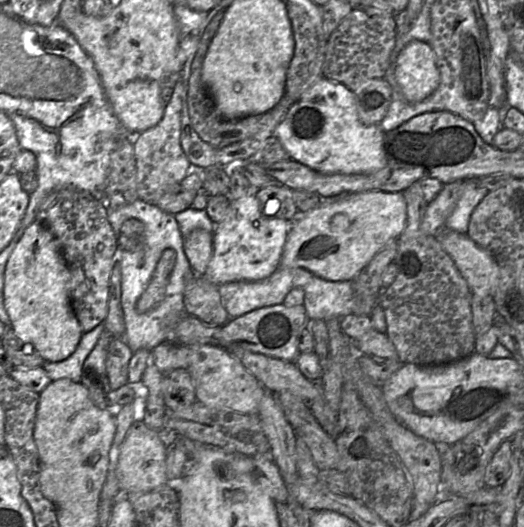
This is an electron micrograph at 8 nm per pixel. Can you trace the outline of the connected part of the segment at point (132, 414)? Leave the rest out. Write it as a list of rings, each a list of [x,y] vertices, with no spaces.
[[[142,382],[132,383],[136,397],[132,403],[123,405],[115,416],[116,433],[109,451],[109,462],[118,462],[119,453],[128,430],[133,422],[141,421],[144,412],[144,401],[147,398],[147,388]]]

